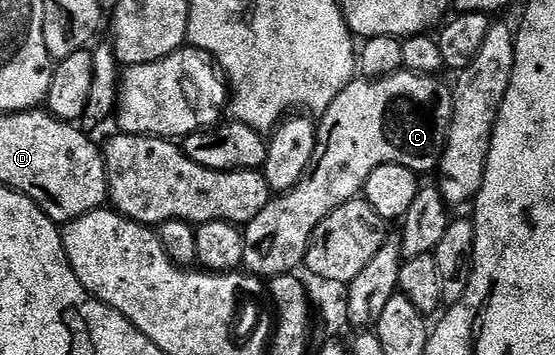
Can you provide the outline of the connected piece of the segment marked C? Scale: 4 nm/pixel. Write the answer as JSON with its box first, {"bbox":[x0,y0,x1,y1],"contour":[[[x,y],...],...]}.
{"bbox":[243,69,453,281],"contour":[[[404,69],[382,79],[354,78],[331,101],[317,123],[317,140],[311,165],[303,173],[299,185],[290,191],[270,198],[269,203],[251,222],[244,224],[243,267],[250,276],[262,275],[265,281],[276,275],[292,275],[304,264],[307,249],[315,229],[339,205],[358,198],[365,190],[367,177],[379,169],[379,165],[403,165],[418,173],[436,172],[443,157],[453,116],[453,92],[450,84],[440,83],[440,78],[431,75],[416,75]]]}

